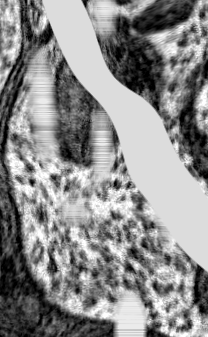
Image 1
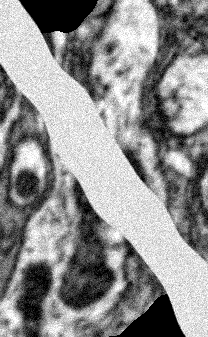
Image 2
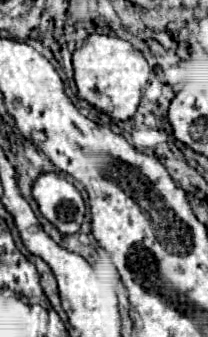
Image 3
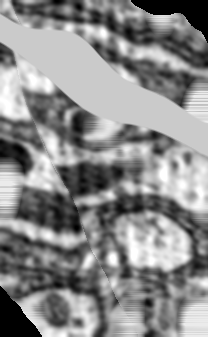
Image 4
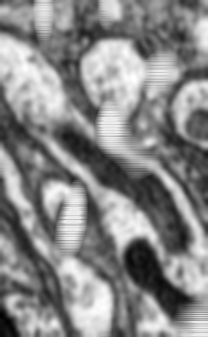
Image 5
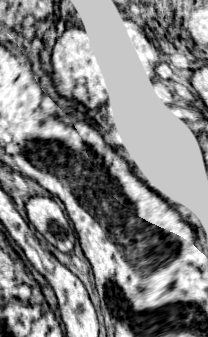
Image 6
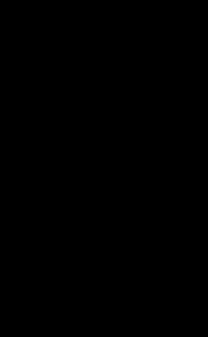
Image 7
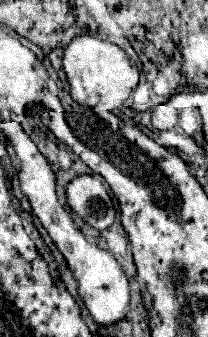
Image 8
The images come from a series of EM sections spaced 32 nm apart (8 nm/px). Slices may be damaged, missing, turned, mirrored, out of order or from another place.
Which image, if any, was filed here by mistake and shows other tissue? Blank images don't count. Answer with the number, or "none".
1

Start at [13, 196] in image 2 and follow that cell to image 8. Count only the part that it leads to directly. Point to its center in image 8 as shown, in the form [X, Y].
[88, 195]

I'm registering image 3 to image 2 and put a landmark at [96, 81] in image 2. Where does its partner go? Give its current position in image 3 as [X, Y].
[32, 133]

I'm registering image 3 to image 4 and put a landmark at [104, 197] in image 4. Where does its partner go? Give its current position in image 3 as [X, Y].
[114, 140]

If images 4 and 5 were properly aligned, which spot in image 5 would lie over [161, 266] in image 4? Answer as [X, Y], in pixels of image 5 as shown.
[129, 48]

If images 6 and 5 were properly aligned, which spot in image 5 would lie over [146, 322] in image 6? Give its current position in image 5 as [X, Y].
[169, 298]

